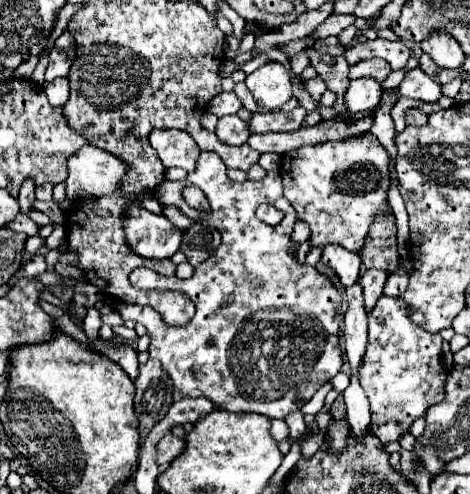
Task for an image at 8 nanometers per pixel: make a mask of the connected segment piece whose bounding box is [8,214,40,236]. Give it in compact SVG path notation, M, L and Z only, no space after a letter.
M18 214L8 226L10 226L14 232L24 232L24 234L28 234L28 236L38 234L38 230L40 230L28 216L22 216L22 214Z

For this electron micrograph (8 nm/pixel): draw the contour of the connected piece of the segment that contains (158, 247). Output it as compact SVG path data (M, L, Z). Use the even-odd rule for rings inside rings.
M128 206L128 214L124 214L124 236L132 252L148 260L172 258L182 240L180 228L166 216L152 214L140 206Z

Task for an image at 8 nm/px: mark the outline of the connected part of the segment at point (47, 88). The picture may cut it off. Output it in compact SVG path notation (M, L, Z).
M56 78L52 82L44 84L44 92L48 94L48 100L52 106L64 106L68 100L68 80L66 78Z

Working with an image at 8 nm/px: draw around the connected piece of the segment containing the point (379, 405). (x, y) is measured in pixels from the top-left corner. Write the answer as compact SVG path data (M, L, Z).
M380 296L368 312L368 346L360 364L360 384L370 400L370 430L382 440L398 440L418 416L444 400L444 366L440 364L442 336L430 334L408 318L408 306L392 296Z

